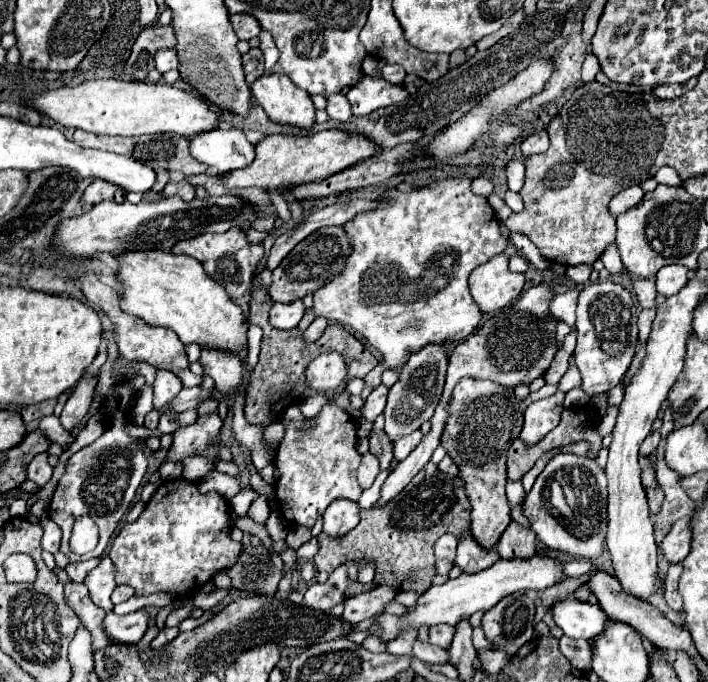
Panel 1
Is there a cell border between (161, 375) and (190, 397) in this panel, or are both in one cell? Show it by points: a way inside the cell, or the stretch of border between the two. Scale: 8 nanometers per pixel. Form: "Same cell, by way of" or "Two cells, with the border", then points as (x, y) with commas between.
Two cells, with the border (172, 414), (172, 412), (167, 409), (167, 405), (178, 395), (178, 392), (180, 392), (180, 390), (182, 390), (183, 387)

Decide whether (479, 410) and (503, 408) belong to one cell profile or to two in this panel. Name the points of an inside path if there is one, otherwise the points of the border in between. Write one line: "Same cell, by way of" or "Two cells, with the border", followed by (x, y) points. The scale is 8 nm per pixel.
Same cell, by way of (491, 415)

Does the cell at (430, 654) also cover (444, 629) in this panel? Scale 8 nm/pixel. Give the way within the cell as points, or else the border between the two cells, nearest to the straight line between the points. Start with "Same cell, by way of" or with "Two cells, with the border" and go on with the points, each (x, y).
Two cells, with the border (428, 643), (439, 646), (440, 648), (449, 651)

